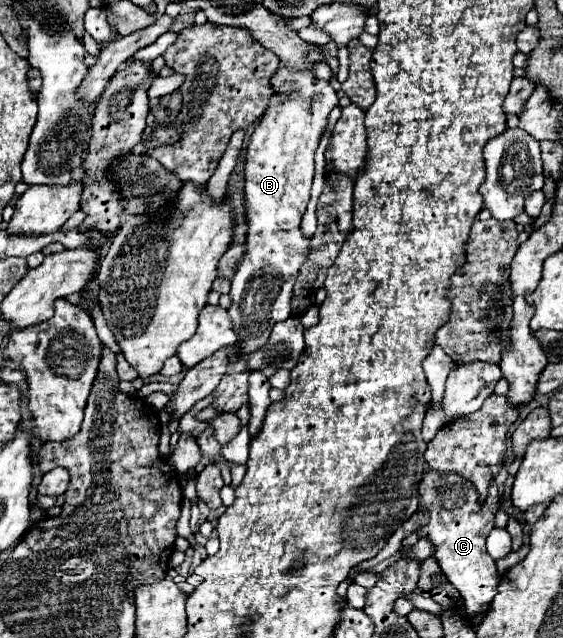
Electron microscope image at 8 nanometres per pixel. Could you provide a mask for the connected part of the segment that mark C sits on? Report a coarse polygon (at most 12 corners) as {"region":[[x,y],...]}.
{"region":[[426,471],[420,537],[470,619],[488,611],[500,573],[486,551],[500,509],[462,475]]}

